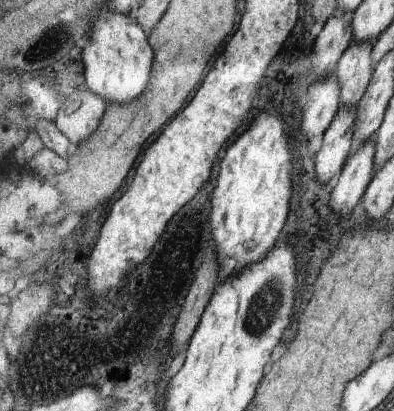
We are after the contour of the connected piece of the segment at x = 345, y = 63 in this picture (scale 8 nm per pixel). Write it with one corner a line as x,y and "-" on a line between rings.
364,40
361,44
351,43
342,55
337,68
341,85
340,108
356,107
364,97
375,70
372,55
374,46
370,40

